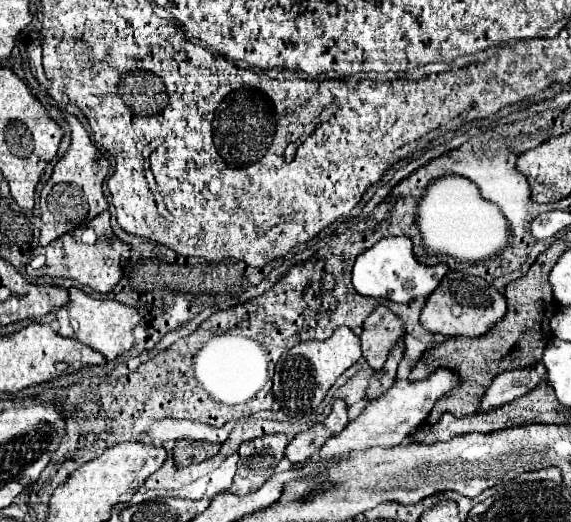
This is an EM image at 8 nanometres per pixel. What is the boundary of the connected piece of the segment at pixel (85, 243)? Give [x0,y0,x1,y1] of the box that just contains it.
[27,212,129,292]

